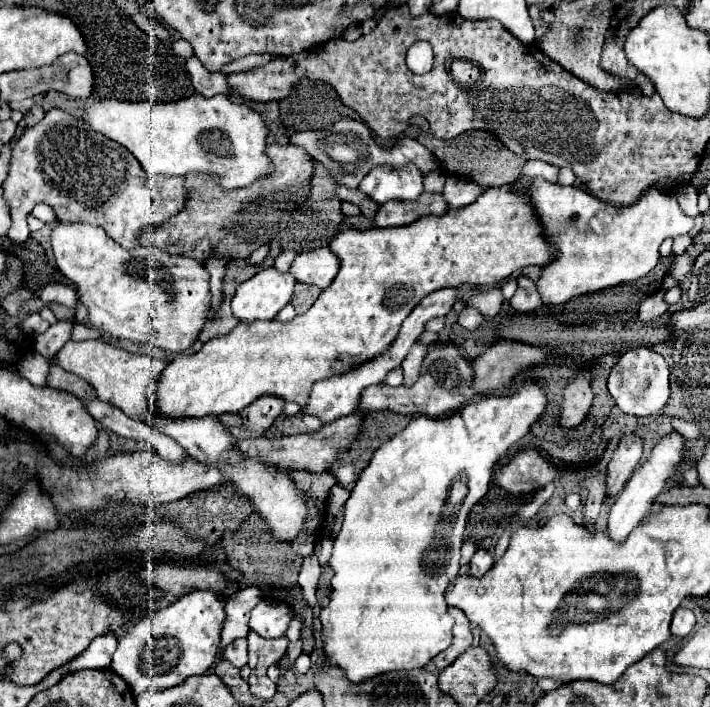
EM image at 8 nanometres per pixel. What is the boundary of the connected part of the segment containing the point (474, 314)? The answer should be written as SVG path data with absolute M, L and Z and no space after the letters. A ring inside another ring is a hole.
M465 306L463 312L459 314L459 324L465 326L467 330L475 330L481 322L483 322L483 316L475 308L471 308L471 306Z

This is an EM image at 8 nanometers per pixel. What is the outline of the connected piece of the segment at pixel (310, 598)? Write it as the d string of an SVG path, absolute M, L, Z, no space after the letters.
M315 554L307 556L303 560L303 566L301 566L299 586L301 586L301 596L307 602L305 608L309 608L309 610L313 610L313 606L317 604L315 590L317 590L317 584L319 584L319 576L321 576L321 566L317 562L317 556Z

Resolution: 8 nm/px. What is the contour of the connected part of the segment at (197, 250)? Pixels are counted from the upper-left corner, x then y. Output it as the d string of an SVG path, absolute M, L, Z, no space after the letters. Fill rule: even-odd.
M271 144L265 148L273 164L273 172L255 180L253 184L237 190L223 190L215 176L195 172L187 174L187 206L167 220L165 226L145 230L141 240L145 246L155 246L163 252L183 254L195 260L207 260L209 256L219 258L249 258L259 246L267 244L275 238L289 222L289 216L295 208L301 206L303 198L307 198L311 186L311 156L293 144L277 146Z

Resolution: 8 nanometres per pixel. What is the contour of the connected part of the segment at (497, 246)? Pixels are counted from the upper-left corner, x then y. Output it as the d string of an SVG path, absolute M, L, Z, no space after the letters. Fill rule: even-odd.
M509 184L485 190L465 208L449 208L447 214L441 216L429 214L411 222L411 226L343 230L331 242L331 250L341 258L341 270L305 314L295 316L285 324L275 320L237 324L227 336L211 338L203 348L197 346L181 352L167 364L163 378L155 384L153 410L173 418L219 416L225 412L241 412L263 394L275 394L305 406L307 394L317 380L343 374L351 366L359 366L381 354L399 334L403 318L407 318L423 296L439 288L457 288L461 284L493 286L527 264L545 266L555 254L553 246L547 244L541 234L541 224L531 204L513 194Z

